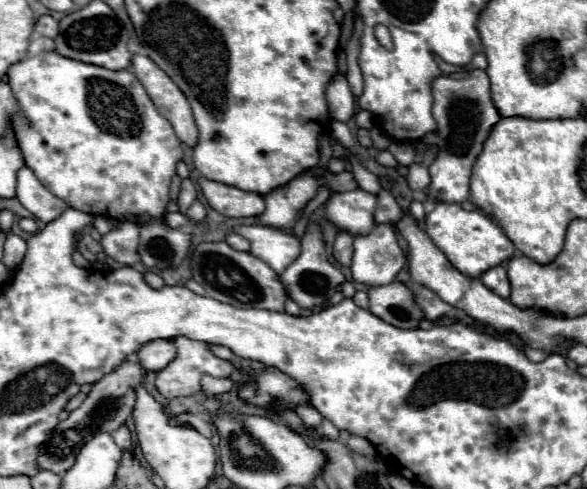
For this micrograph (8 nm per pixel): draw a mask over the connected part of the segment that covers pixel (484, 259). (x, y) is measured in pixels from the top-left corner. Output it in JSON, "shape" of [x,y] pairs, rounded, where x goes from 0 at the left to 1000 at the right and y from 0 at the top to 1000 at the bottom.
{"shape":[[[743,415],[743,423],[726,440],[722,468],[743,505],[767,530],[767,538],[787,554],[787,562],[801,566],[818,566],[835,546],[862,538],[876,513],[876,501],[859,481],[859,472],[825,436],[794,431],[780,415]]]}

